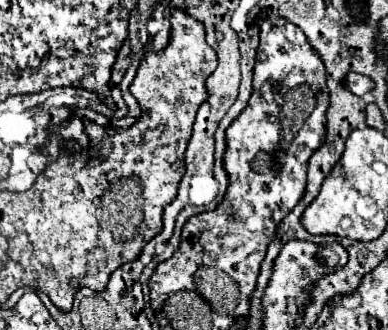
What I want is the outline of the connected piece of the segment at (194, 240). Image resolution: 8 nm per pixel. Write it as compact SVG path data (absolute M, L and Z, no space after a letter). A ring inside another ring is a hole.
M280 16L264 18L260 22L260 48L256 56L252 86L254 92L250 104L226 130L228 150L224 166L230 178L230 186L222 204L212 212L204 212L188 220L182 230L178 250L170 260L158 264L150 278L150 300L156 314L166 314L162 304L172 292L194 290L194 274L200 266L214 266L230 274L238 284L240 302L248 304L256 288L256 278L266 256L266 248L276 238L278 224L306 192L308 158L324 142L326 108L330 104L330 96L326 88L324 62L296 24ZM312 88L318 92L318 104ZM278 148L284 148L284 154L278 154ZM262 150L274 154L278 164L272 174L250 174L250 162Z

